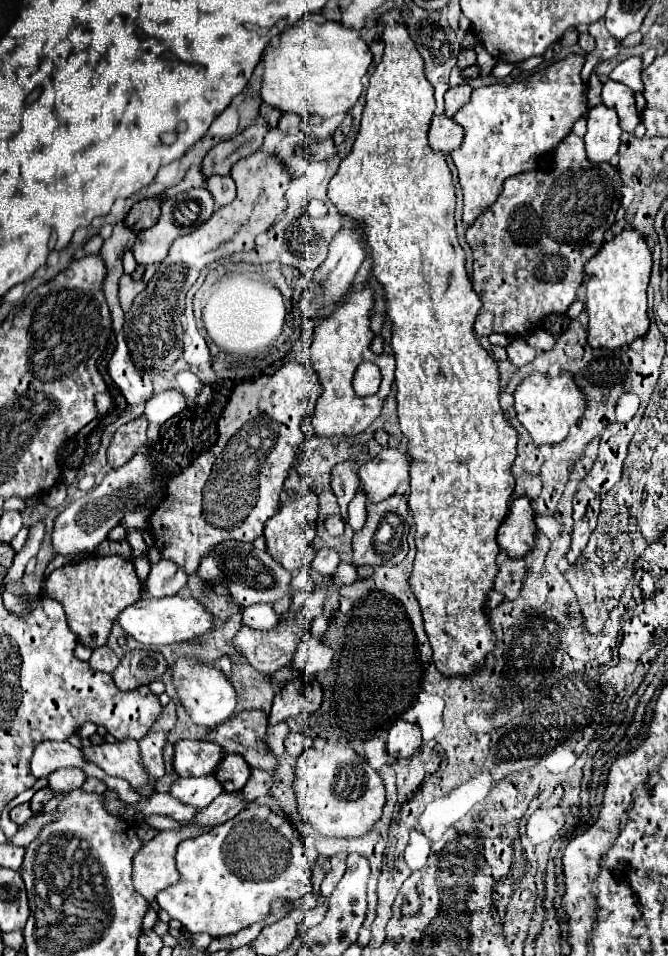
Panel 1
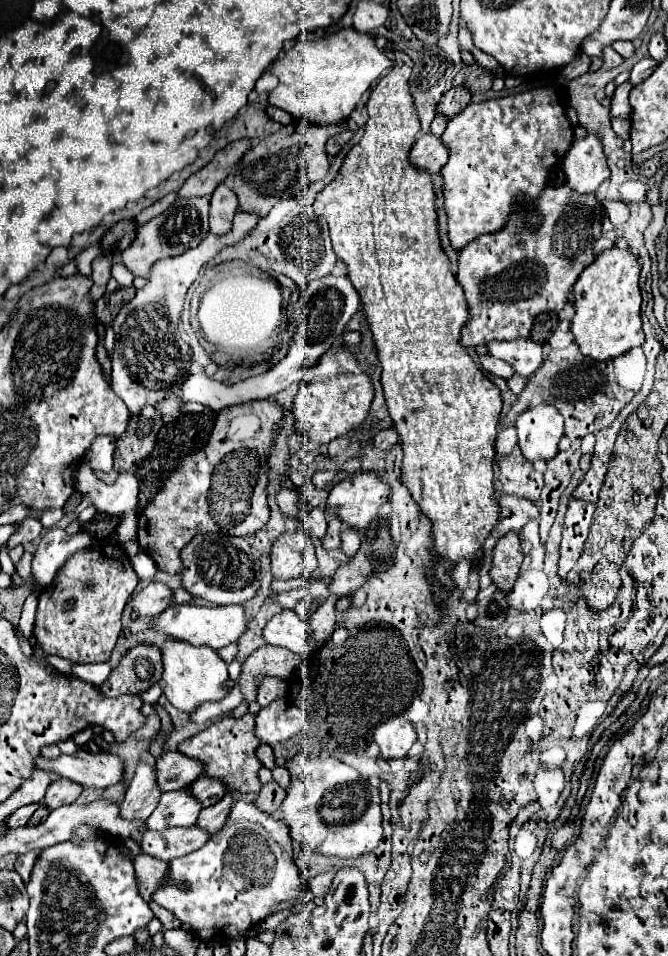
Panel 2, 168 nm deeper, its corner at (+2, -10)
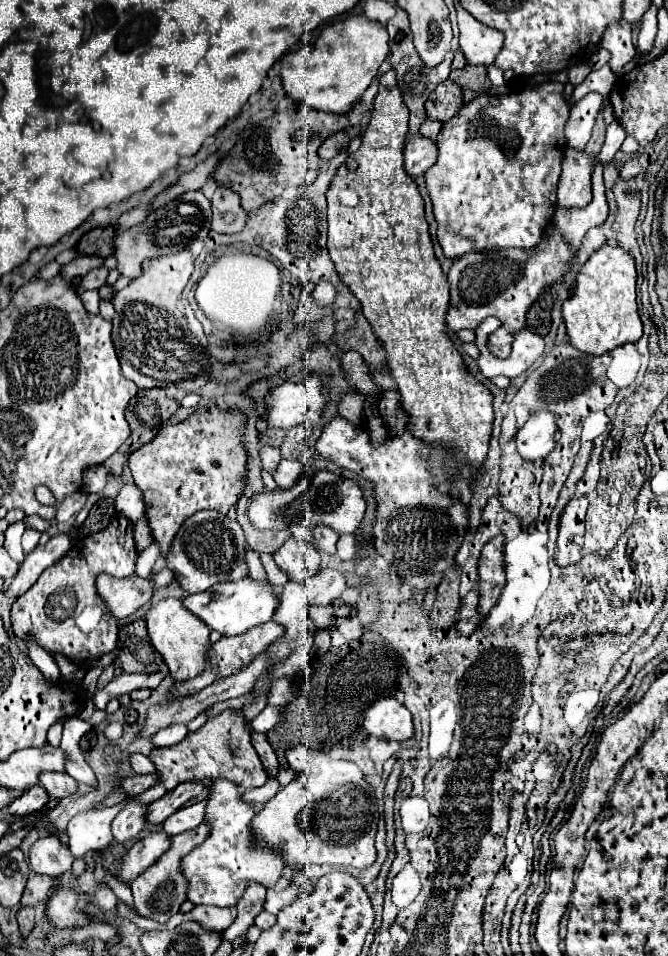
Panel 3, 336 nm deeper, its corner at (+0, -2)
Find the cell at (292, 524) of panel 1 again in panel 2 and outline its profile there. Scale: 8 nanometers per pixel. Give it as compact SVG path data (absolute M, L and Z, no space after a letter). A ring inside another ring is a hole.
M301 530L283 532L271 546L271 572L277 580L299 578L303 574L303 552L307 538Z

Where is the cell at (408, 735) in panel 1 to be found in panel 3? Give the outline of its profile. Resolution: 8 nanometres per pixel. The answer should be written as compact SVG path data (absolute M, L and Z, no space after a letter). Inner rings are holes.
M381 698L373 702L363 716L363 728L385 740L409 740L413 736L411 712L395 698Z

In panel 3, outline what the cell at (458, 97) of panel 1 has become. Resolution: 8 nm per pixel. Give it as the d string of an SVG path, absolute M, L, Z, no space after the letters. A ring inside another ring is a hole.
M425 120L423 124L421 124L421 128L419 128L419 132L421 132L421 136L425 136L425 138L435 138L437 134L439 134L439 130L441 130L441 122L439 120Z

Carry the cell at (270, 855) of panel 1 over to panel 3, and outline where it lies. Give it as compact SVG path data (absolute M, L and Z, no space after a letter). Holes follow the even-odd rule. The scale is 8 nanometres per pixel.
M211 780L205 808L205 822L209 826L207 840L181 860L181 872L189 880L189 900L193 904L235 906L245 892L247 880L255 880L271 888L283 874L285 862L277 852L269 852L251 842L249 822L255 808L243 802L237 784L229 780Z

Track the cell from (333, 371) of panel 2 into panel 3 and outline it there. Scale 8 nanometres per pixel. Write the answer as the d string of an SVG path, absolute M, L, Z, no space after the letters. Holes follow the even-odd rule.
M309 374L305 382L283 382L273 388L269 394L267 402L267 412L265 412L265 422L269 428L293 428L305 422L317 422L321 416L321 410L327 402L325 394L321 392L323 388L323 376L321 374Z

